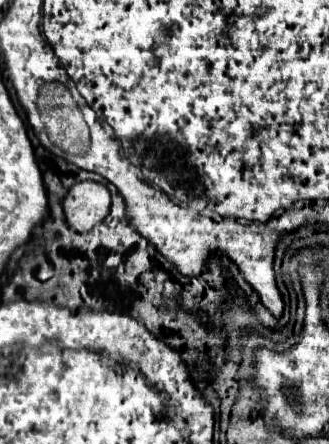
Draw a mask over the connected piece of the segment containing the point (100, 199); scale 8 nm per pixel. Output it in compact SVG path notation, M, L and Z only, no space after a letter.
M81 181L75 183L63 199L63 211L67 223L79 231L91 231L101 223L111 209L111 193L103 183Z

